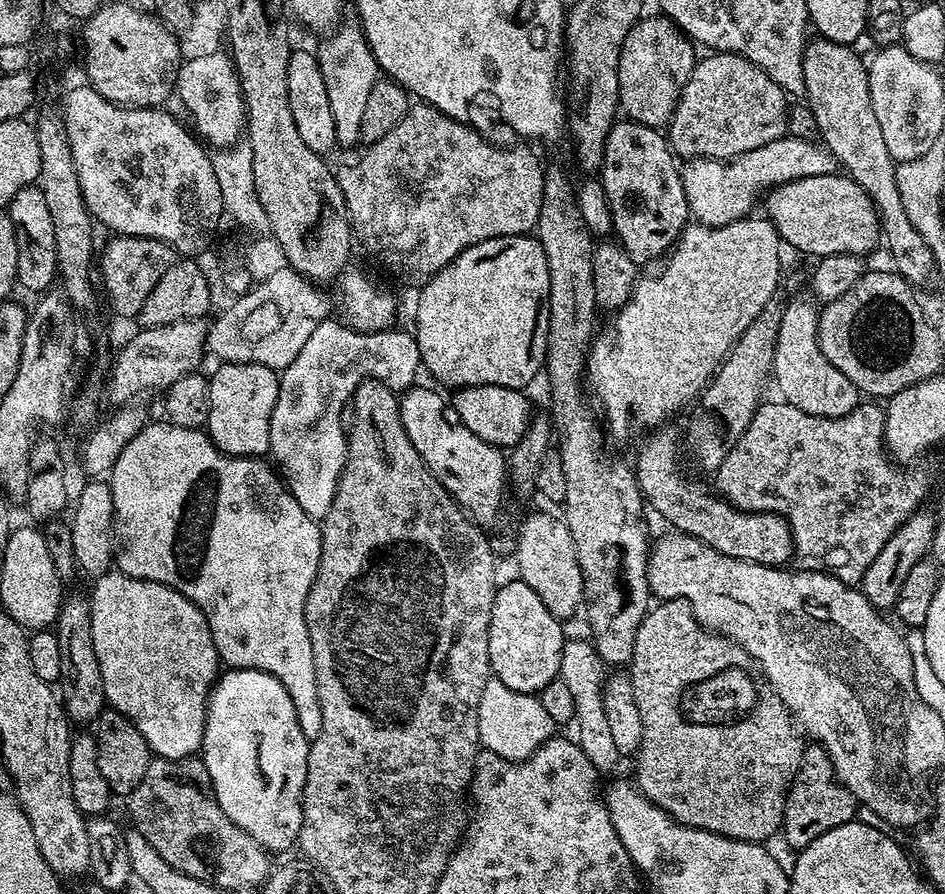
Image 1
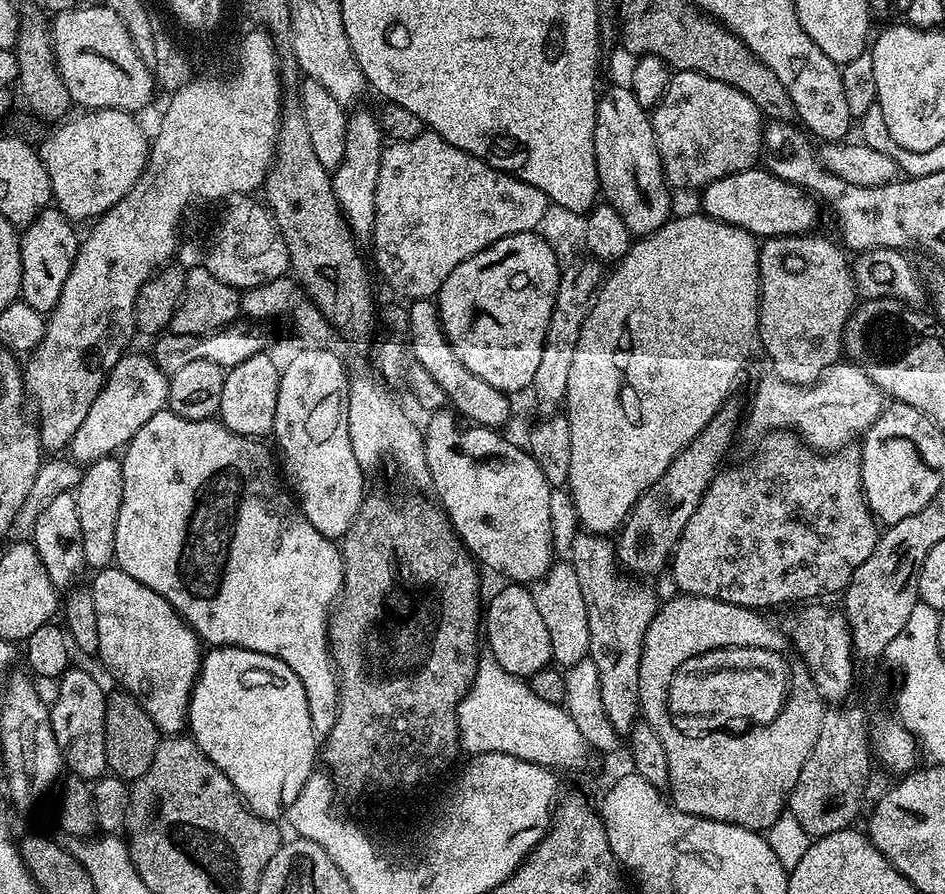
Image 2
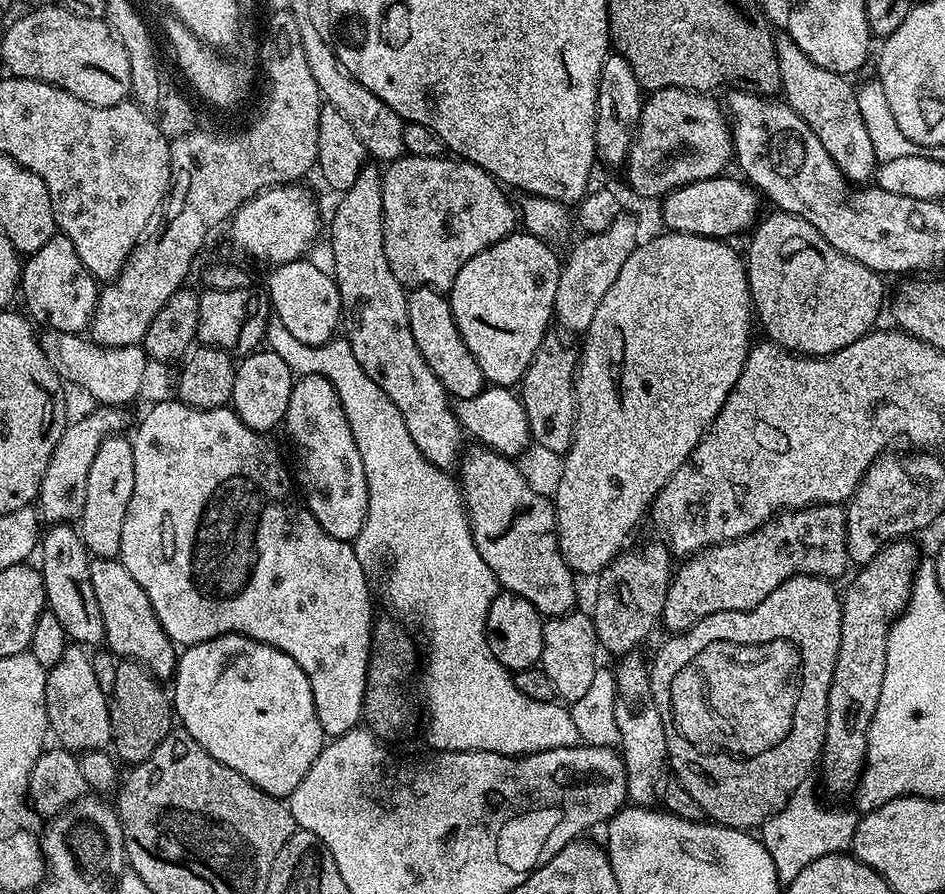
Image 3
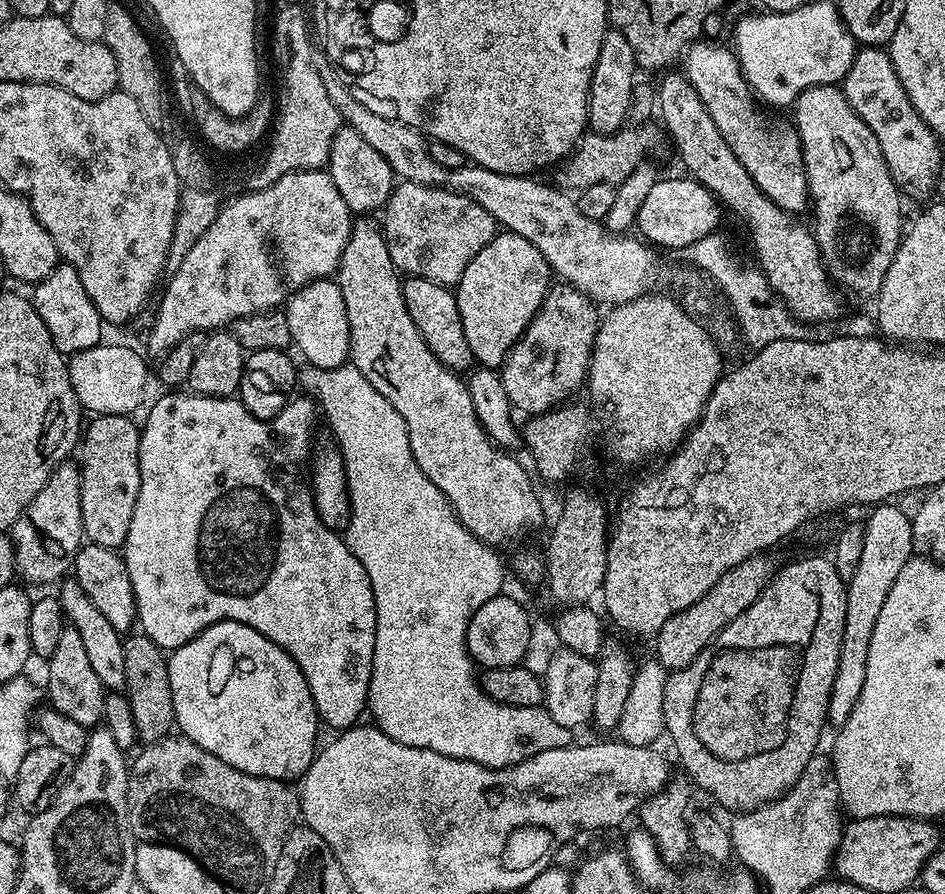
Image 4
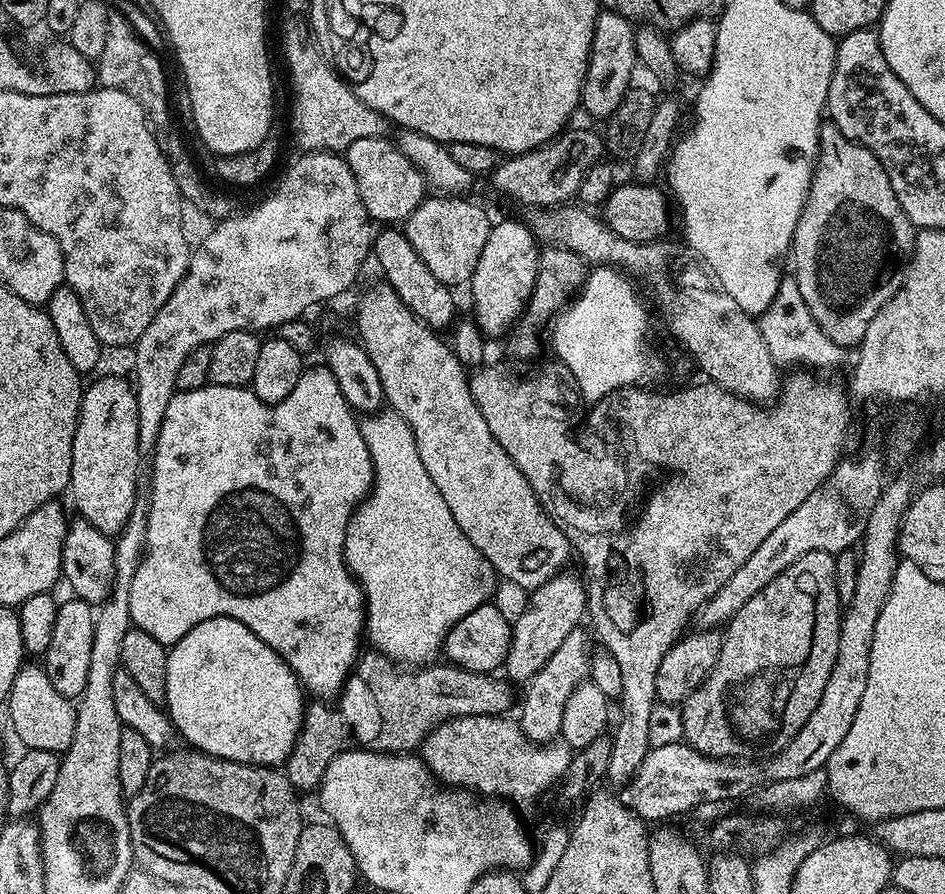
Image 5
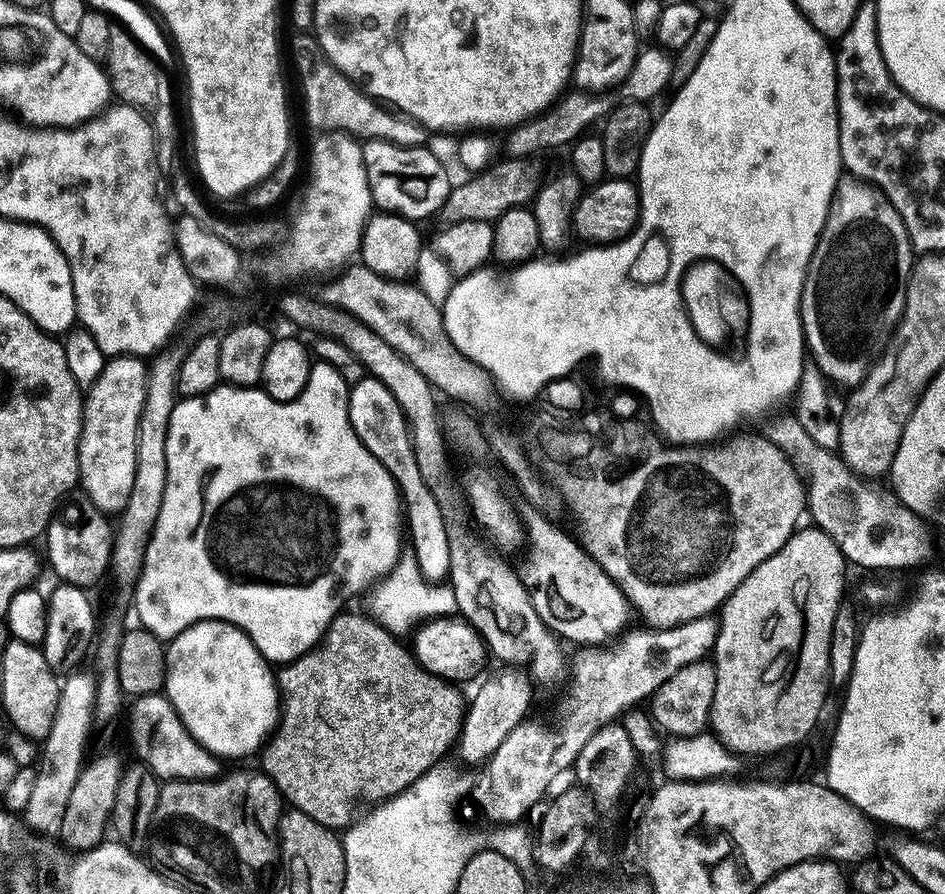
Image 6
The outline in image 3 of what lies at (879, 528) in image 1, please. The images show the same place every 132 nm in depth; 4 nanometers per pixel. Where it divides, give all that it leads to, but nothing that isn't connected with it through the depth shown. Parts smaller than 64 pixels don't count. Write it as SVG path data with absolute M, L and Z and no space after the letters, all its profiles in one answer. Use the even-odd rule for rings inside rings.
M813 504L806 508L794 508L781 511L779 514L765 521L760 528L754 529L752 532L745 534L745 536L708 547L703 551L689 555L683 562L685 562L685 564L682 565L681 568L679 565L679 567L675 569L674 579L668 586L666 606L664 607L664 614L662 617L663 627L668 627L669 629L667 631L672 634L685 632L688 628L694 627L698 620L706 618L710 614L718 614L719 612L748 612L751 608L757 608L763 600L770 598L770 594L774 594L774 590L778 590L778 586L782 586L782 582L786 582L792 576L823 576L825 578L837 578L836 576L842 575L844 567L849 567L850 564L848 558L848 517L845 509L839 504Z

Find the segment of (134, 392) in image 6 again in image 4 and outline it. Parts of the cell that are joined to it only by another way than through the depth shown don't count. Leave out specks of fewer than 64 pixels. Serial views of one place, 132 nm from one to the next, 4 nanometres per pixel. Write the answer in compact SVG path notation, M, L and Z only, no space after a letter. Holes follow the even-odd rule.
M97 415L92 421L93 424L87 425L86 431L82 436L82 448L84 444L84 464L80 468L80 493L82 494L82 526L84 527L84 536L87 543L97 544L103 548L111 548L113 550L123 549L126 542L126 534L130 534L130 518L134 518L134 502L138 502L138 486L140 485L140 428L134 419L127 415Z

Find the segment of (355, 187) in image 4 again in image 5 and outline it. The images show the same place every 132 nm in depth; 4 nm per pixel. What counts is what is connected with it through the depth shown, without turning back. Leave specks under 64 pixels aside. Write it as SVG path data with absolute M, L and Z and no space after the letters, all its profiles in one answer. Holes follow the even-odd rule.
M384 136L358 138L358 142L350 142L346 149L346 159L350 166L350 174L354 174L356 179L362 206L366 206L373 221L403 222L425 200L424 175L400 152L393 141L392 144L388 141L388 138Z

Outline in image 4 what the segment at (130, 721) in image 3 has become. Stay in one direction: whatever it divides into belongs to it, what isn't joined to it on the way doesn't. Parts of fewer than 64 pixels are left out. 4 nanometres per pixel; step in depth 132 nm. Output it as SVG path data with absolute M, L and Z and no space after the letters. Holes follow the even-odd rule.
M129 635L124 640L126 654L126 682L122 692L128 698L130 711L134 716L139 739L145 745L157 744L173 731L176 715L174 714L174 698L170 690L170 674L168 673L168 656L165 649L159 648L149 636Z

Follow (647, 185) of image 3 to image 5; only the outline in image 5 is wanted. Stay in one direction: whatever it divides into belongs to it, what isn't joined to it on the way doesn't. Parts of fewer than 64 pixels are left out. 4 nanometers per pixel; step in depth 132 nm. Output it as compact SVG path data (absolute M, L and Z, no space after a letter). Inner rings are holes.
M565 130L552 141L519 156L505 159L490 174L492 188L516 204L529 204L529 209L555 208L569 203L579 193L582 178L592 167L601 163L606 145L599 135L592 132Z

